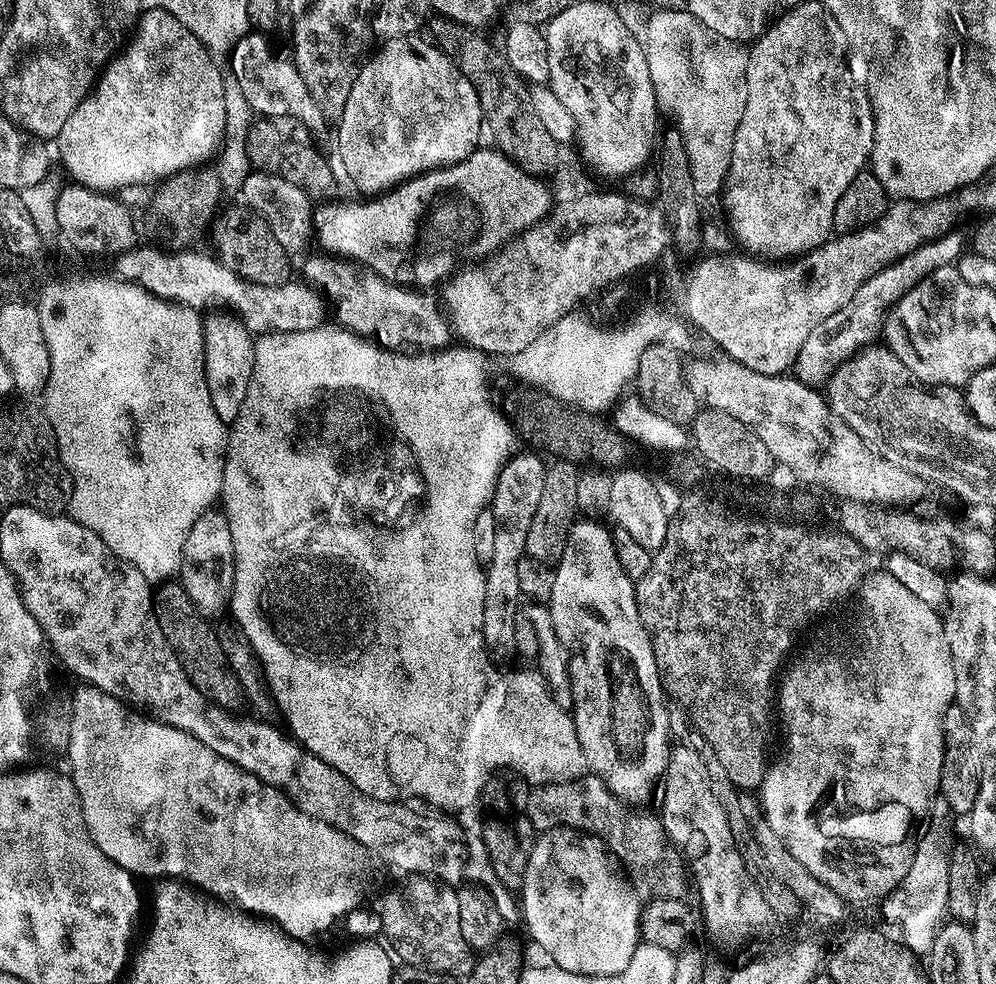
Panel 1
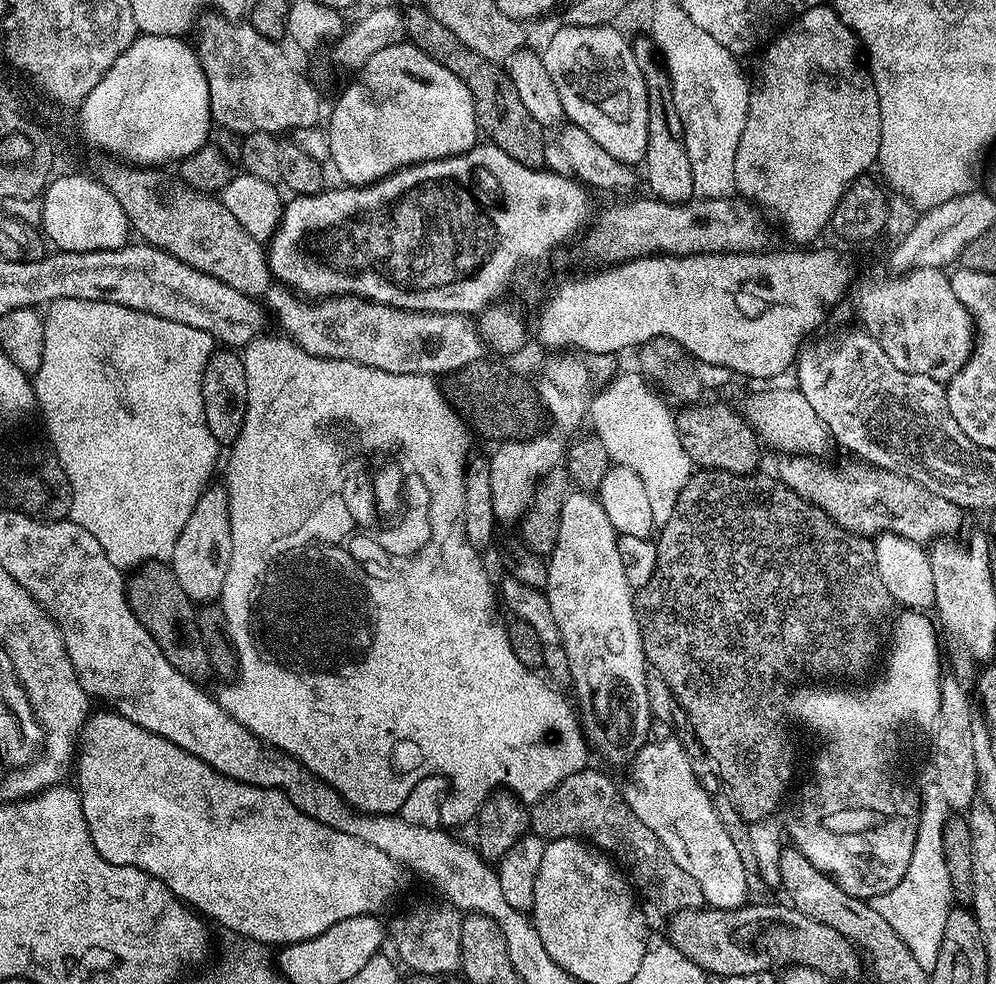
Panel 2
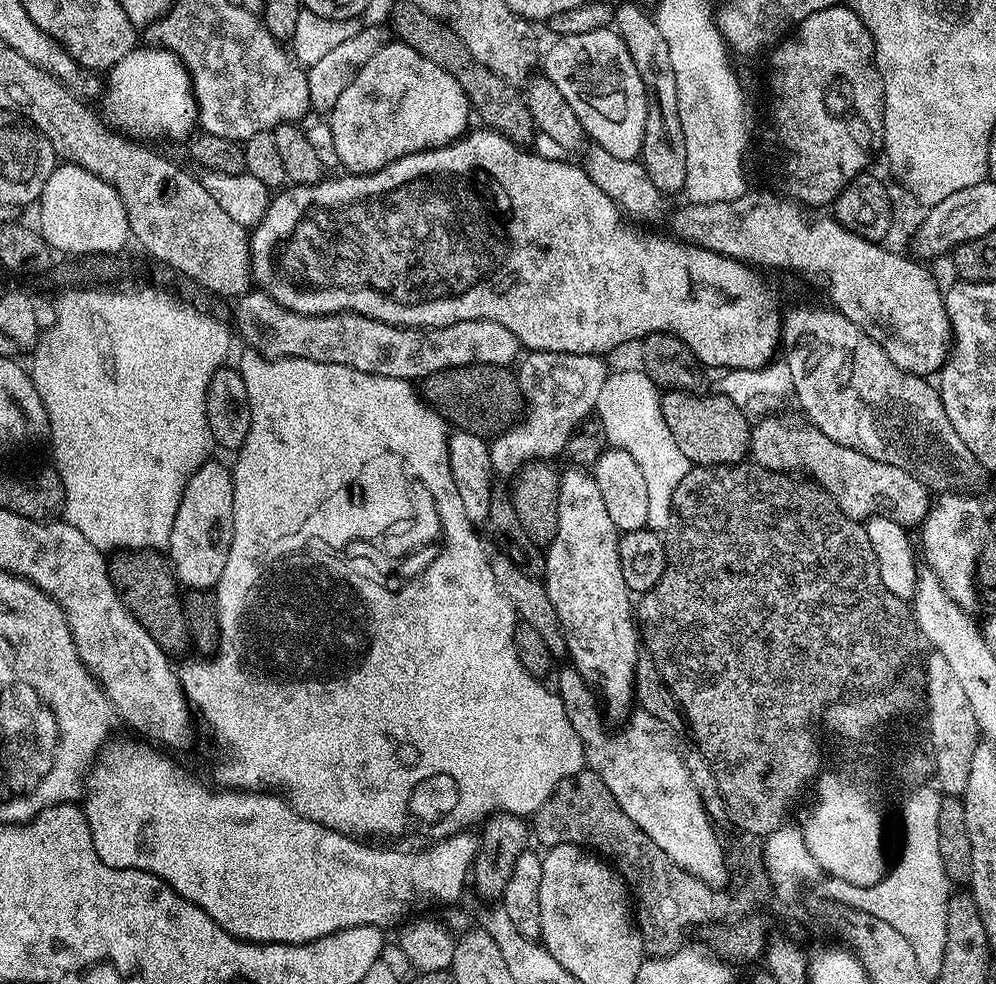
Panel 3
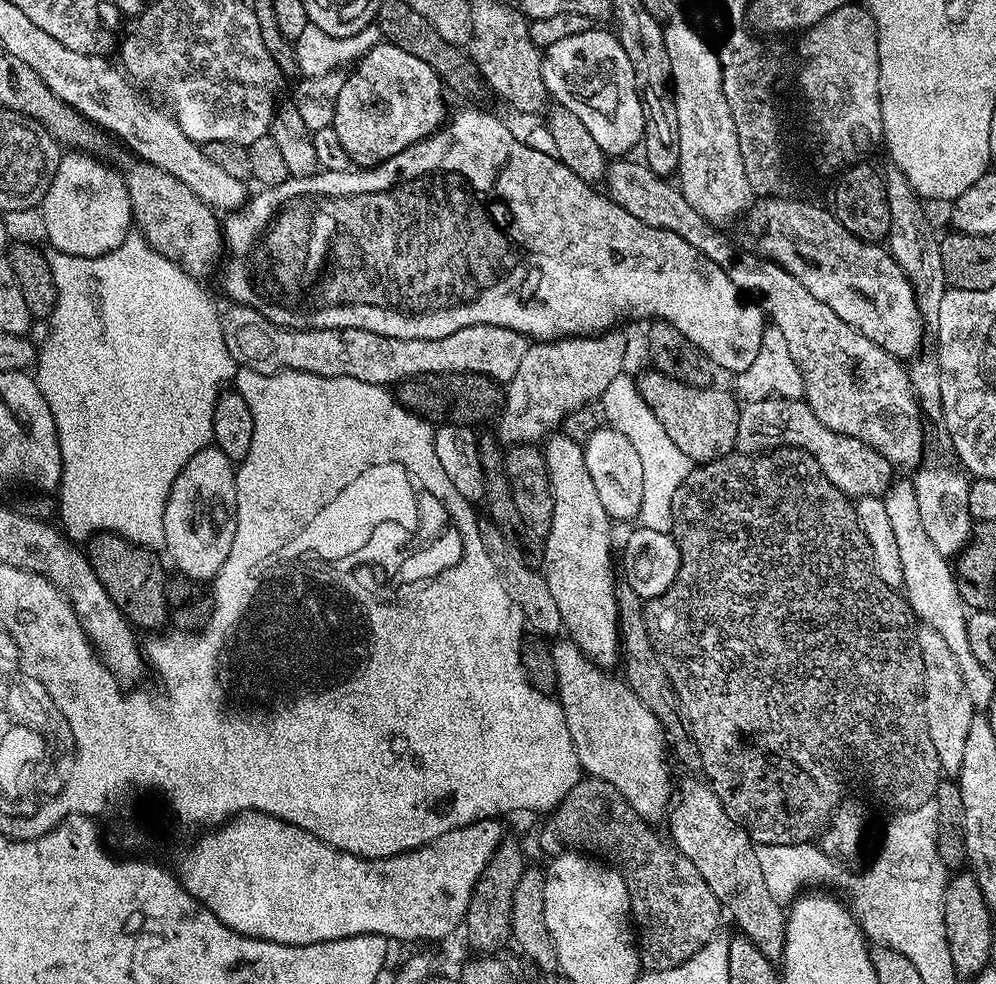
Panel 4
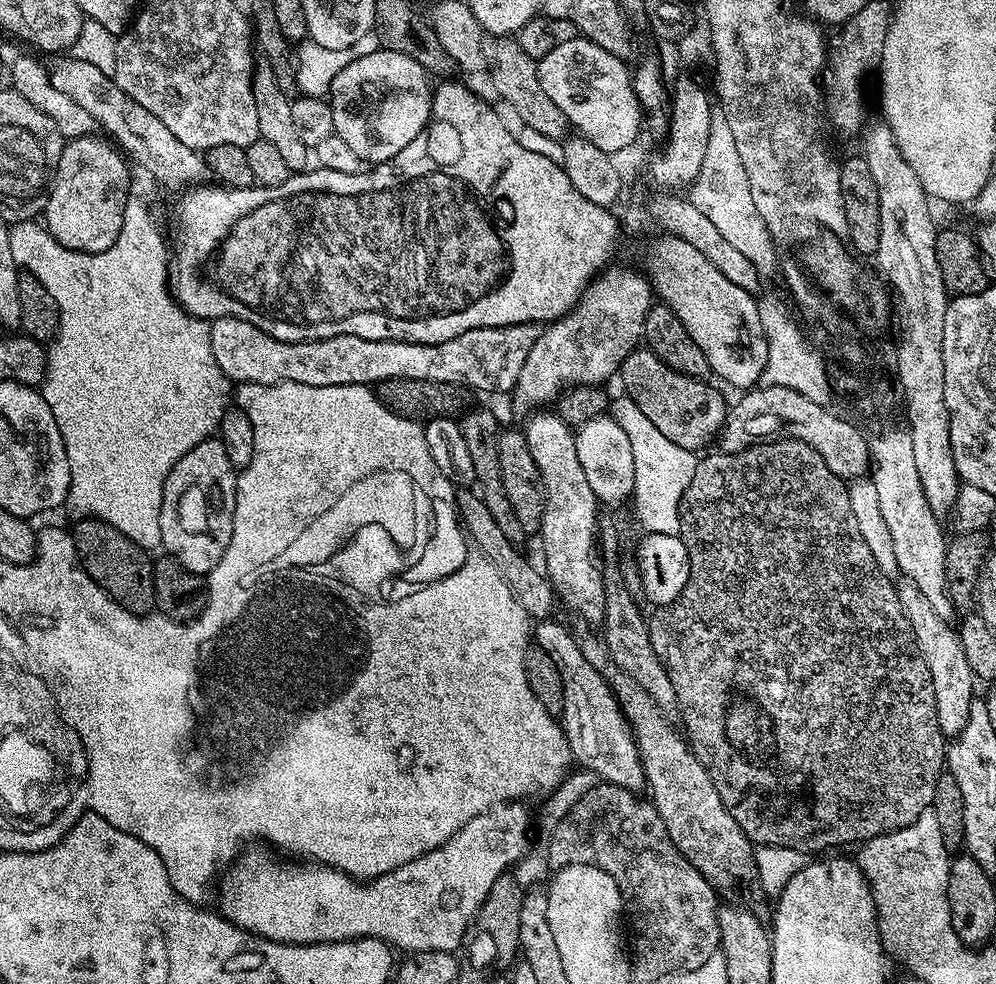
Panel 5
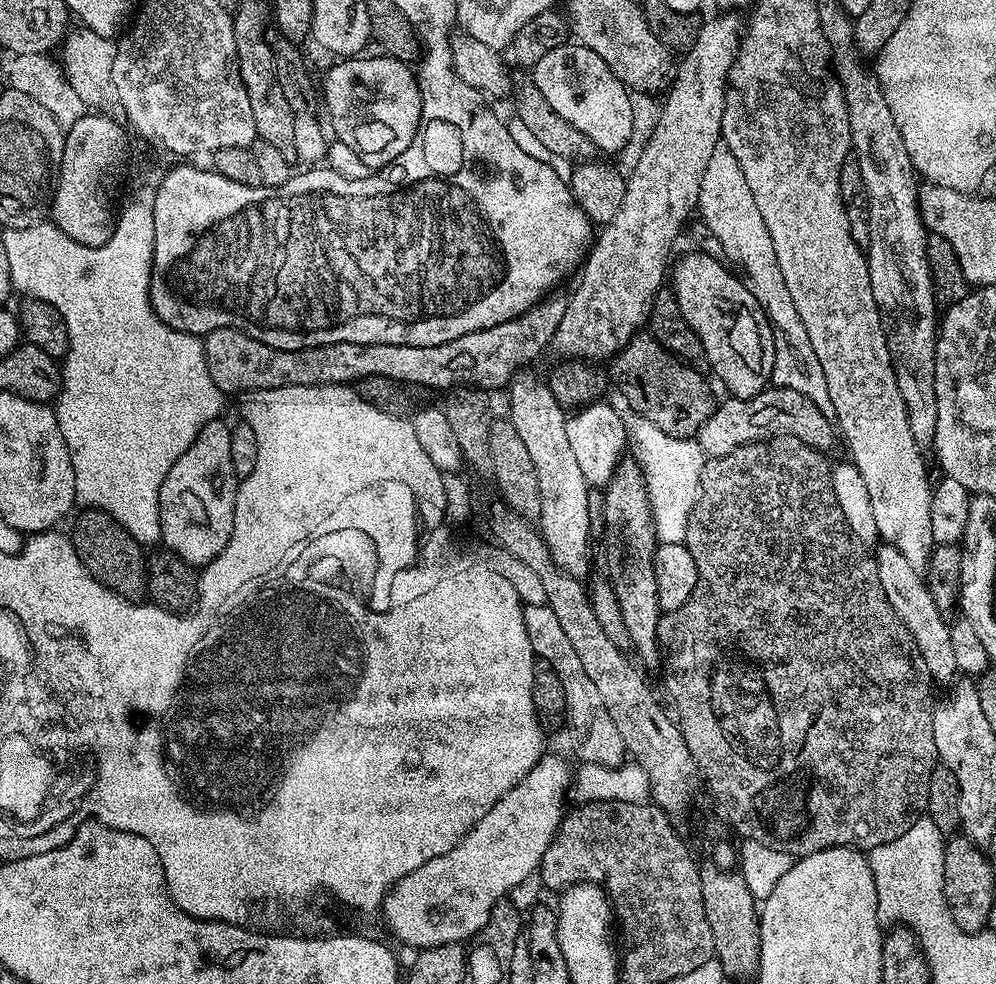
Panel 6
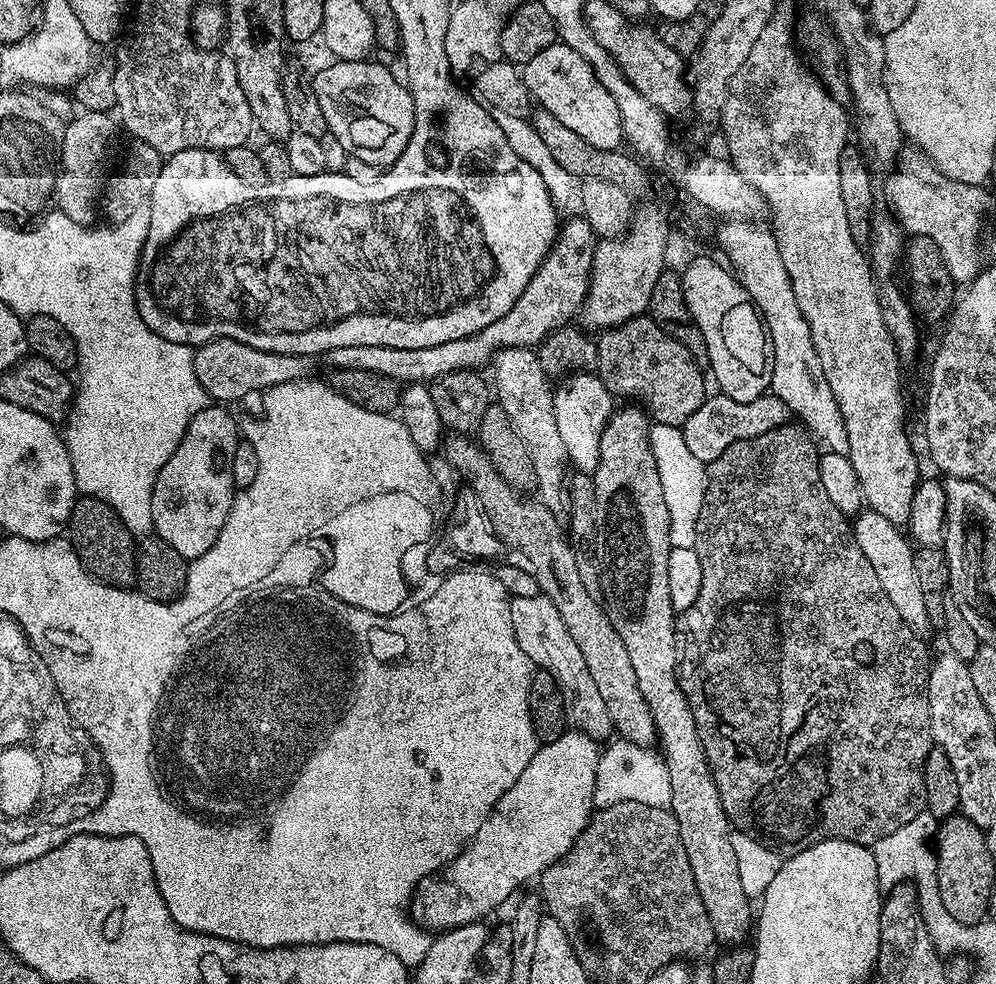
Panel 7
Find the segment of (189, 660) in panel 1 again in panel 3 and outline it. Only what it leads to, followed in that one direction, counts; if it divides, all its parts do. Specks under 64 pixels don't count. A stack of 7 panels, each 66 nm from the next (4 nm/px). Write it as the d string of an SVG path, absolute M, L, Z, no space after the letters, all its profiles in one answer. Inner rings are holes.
M151 548L117 551L108 560L108 573L125 610L147 630L150 638L154 638L154 642L158 642L158 646L164 652L175 654L190 648L182 592L169 557L163 551Z

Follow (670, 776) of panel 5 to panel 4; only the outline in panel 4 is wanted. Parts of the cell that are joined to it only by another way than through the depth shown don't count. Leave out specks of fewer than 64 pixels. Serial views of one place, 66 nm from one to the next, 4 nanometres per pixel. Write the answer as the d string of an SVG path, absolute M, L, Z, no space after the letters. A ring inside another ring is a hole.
M700 780L679 781L666 816L666 825L672 830L671 841L676 851L694 862L698 874L706 878L706 886L714 890L721 909L736 919L741 933L753 940L769 960L784 959L784 943L788 929L785 905L774 902L766 878L762 878L762 866L758 866L757 845L745 830L722 806L712 785Z

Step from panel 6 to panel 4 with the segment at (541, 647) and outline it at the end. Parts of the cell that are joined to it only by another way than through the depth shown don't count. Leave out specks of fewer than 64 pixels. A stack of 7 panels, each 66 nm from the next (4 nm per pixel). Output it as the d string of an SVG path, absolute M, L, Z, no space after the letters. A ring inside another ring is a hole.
M560 639L552 644L556 675L555 695L558 697L558 707L564 712L564 724L570 726L570 738L576 747L581 769L589 777L610 782L610 786L614 786L614 790L622 794L625 802L642 819L649 822L663 821L674 796L674 780L672 784L672 776L668 773L668 756L664 753L666 733L660 720L640 701L634 690L628 688L623 679L615 680L608 676L612 674L597 668L573 640Z

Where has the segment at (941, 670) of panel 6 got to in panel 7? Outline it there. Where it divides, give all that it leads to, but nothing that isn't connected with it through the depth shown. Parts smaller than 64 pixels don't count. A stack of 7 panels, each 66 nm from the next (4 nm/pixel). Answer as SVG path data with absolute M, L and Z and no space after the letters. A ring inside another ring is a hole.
M871 510L861 511L854 520L856 545L862 550L862 554L866 554L866 562L874 566L874 574L878 574L878 582L882 582L882 590L886 590L886 598L890 598L898 614L902 614L902 622L917 630L927 629L929 623L926 600L923 598L915 570L914 548L910 540L908 545L907 538L900 532L903 531L897 525L891 524L886 518L882 518L882 514Z

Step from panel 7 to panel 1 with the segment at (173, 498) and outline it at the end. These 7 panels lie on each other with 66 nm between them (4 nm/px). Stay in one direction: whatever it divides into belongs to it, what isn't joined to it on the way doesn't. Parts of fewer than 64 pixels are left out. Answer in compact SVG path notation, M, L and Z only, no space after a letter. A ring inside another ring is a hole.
M220 510L204 512L194 526L190 526L190 534L186 534L184 557L180 563L178 582L186 590L190 602L197 612L205 618L213 618L220 611L229 607L232 590L236 582L236 555L234 542L230 538L228 517Z

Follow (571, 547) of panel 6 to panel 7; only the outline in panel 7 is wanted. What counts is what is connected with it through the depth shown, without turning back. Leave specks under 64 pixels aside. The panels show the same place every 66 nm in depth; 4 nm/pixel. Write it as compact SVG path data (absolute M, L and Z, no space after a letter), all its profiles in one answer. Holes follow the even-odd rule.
M501 348L494 357L495 368L494 396L500 408L506 410L510 426L514 426L518 439L526 445L526 451L534 462L538 499L550 511L563 513L566 508L564 466L566 468L569 461L562 434L558 431L558 418L554 418L553 385L539 365L537 353L530 348Z

